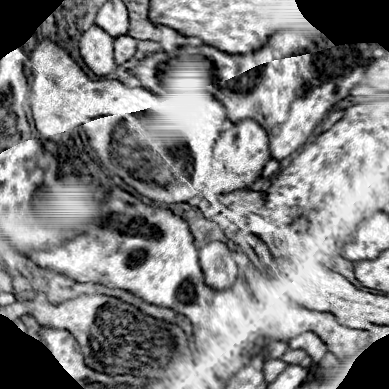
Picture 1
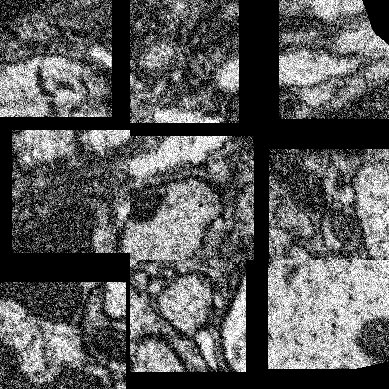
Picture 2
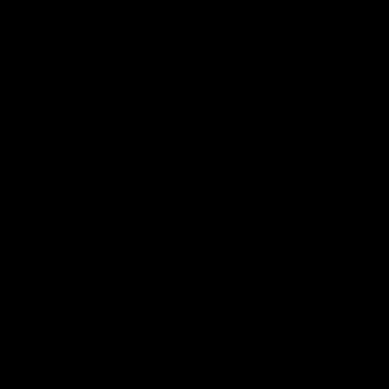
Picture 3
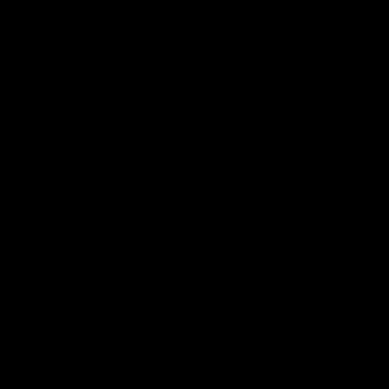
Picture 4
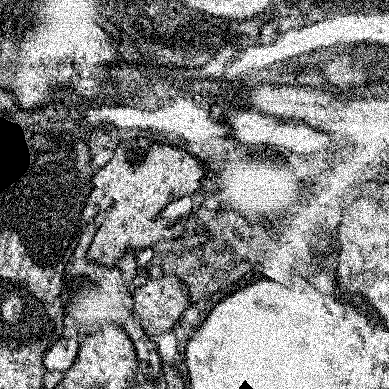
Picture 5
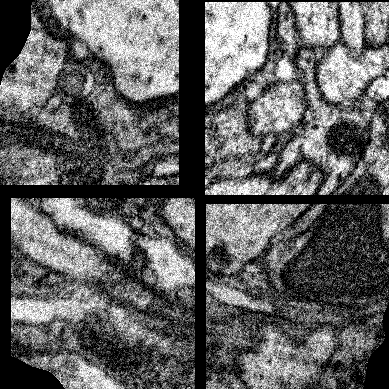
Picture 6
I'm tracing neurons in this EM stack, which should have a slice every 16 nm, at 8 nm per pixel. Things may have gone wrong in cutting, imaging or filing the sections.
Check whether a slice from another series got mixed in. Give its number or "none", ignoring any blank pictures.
1

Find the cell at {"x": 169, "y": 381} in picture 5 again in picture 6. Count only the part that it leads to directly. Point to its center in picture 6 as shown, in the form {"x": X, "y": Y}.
{"x": 287, "y": 43}

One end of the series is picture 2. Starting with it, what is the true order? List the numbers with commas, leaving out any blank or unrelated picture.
2, 5, 6

